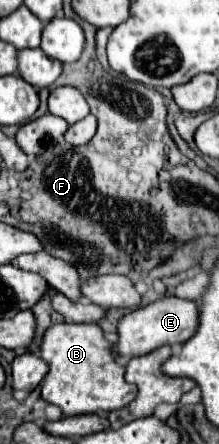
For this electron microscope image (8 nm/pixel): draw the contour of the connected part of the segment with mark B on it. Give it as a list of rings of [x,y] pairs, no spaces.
[[[54,324],[44,334],[44,340],[40,346],[40,356],[50,366],[50,370],[42,382],[42,398],[50,404],[60,406],[66,416],[122,410],[136,398],[138,390],[134,388],[134,384],[128,384],[124,380],[124,366],[116,362],[112,344],[104,338],[104,332],[98,324]]]

